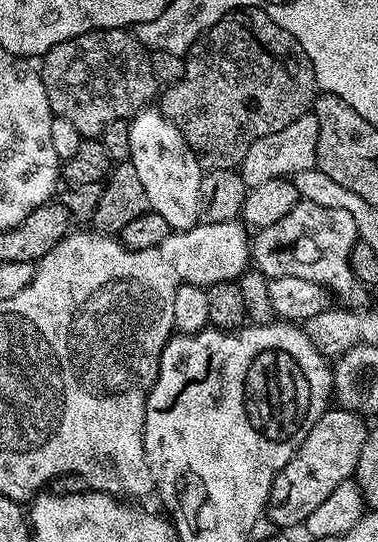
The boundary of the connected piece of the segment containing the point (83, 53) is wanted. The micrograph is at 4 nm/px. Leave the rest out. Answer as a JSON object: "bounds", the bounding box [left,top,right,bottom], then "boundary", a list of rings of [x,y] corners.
{"bounds":[38,28,158,138],"boundary":[[[99,28],[78,34],[78,38],[58,42],[58,46],[44,53],[38,64],[52,115],[66,118],[66,122],[73,124],[74,130],[78,130],[84,138],[99,137],[109,124],[124,122],[135,116],[143,108],[149,107],[158,96],[158,81],[149,53],[149,49],[141,44],[139,38],[122,28]]]}

